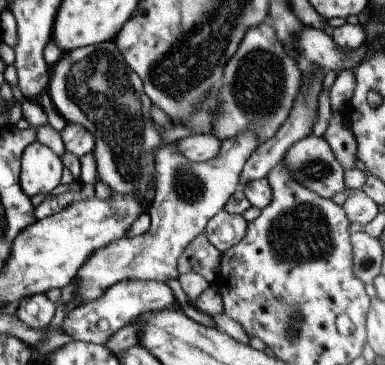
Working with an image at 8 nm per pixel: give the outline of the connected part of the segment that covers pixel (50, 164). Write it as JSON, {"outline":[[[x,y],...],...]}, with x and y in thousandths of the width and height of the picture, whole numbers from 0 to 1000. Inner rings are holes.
{"outline":[[[101,386],[65,403],[55,430],[52,507],[60,526],[83,537],[127,534],[158,504],[166,449],[127,400]]]}

